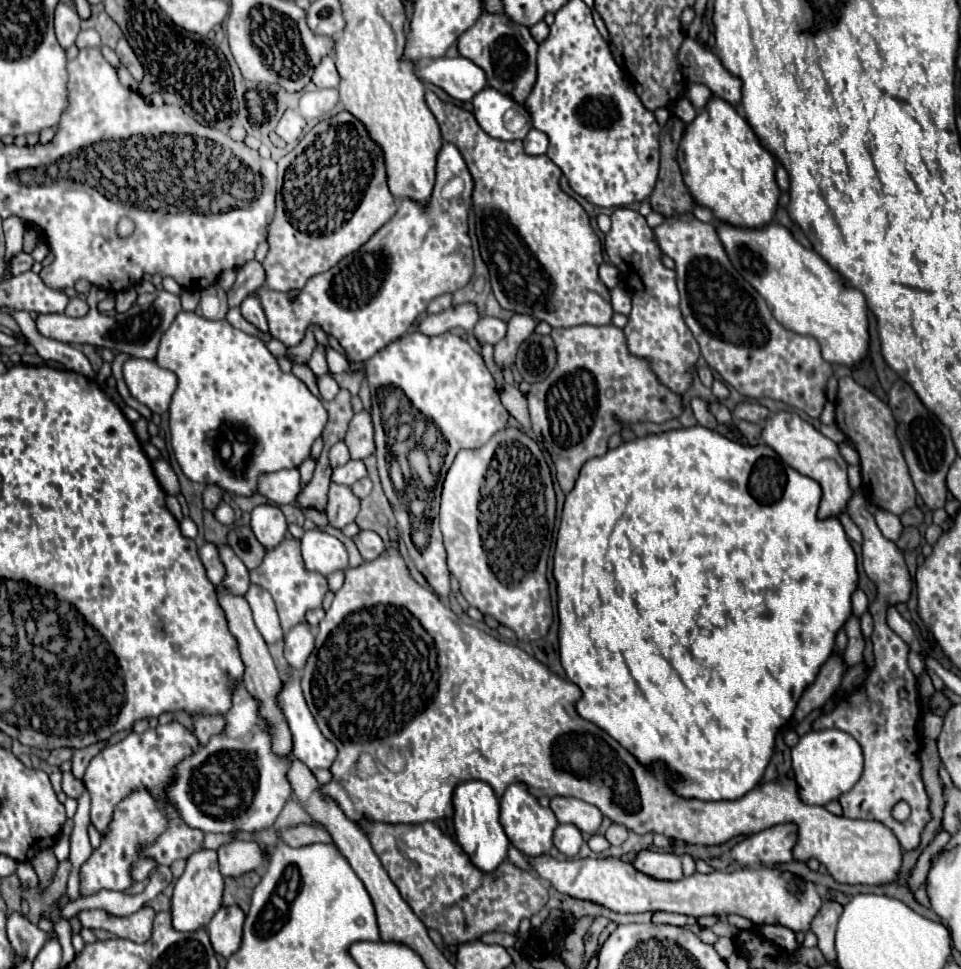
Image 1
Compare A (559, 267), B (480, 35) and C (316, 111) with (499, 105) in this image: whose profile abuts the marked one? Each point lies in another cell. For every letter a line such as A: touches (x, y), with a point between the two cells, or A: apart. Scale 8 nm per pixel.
A: touches (491, 135)
B: touches (507, 93)
C: apart

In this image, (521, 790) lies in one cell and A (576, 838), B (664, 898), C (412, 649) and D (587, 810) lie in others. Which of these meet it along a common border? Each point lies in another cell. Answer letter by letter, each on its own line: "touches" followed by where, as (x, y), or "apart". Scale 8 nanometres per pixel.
A: touches (553, 834)
B: touches (537, 855)
C: touches (513, 783)
D: touches (553, 812)

